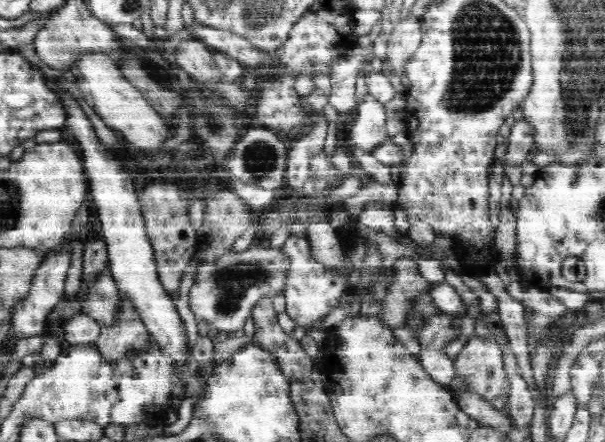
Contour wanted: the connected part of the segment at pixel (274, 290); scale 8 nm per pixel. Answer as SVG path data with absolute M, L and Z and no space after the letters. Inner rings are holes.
M253 246L235 254L223 254L215 262L199 265L194 277L195 283L189 292L189 308L197 321L209 325L209 334L221 336L243 329L243 325L254 307L260 301L272 299L279 292L286 292L287 270L290 269L290 256L286 252L271 250L265 246Z

